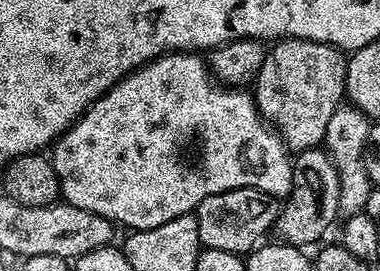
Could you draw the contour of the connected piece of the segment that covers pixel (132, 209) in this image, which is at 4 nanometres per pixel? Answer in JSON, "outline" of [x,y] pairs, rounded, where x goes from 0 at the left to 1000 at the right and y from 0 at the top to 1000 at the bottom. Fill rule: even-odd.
{"outline":[[[447,188],[418,203],[416,214],[397,218],[392,232],[366,247],[361,262],[313,292],[266,365],[247,369],[226,399],[205,450],[182,483],[171,483],[147,517],[134,546],[132,583],[158,657],[166,745],[195,756],[205,771],[226,771],[237,786],[258,786],[268,801],[295,812],[318,841],[337,838],[339,856],[416,845],[416,830],[437,830],[437,815],[458,815],[458,801],[503,793],[547,720],[595,712],[605,697],[666,690],[718,727],[755,727],[768,716],[774,672],[774,587],[763,568],[763,546],[724,465],[684,421],[684,399],[674,391],[666,339],[653,328],[634,328],[621,314],[592,314],[571,299],[542,229],[539,207],[503,188]]]}

